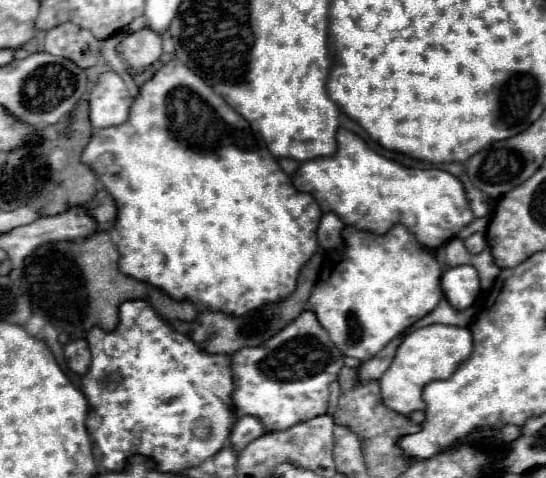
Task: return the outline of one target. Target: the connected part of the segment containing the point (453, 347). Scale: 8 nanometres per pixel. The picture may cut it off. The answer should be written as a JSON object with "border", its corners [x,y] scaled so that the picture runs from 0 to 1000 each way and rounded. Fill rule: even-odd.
{"border":[[[788,678],[751,695],[740,715],[729,724],[729,736],[718,753],[718,766],[696,791],[696,820],[703,845],[714,858],[733,858],[733,866],[751,866],[762,858],[777,858],[780,845],[773,837],[773,816],[780,803],[795,795],[813,795],[832,782],[832,774],[864,741],[864,695],[861,686],[817,682],[817,678]]]}

